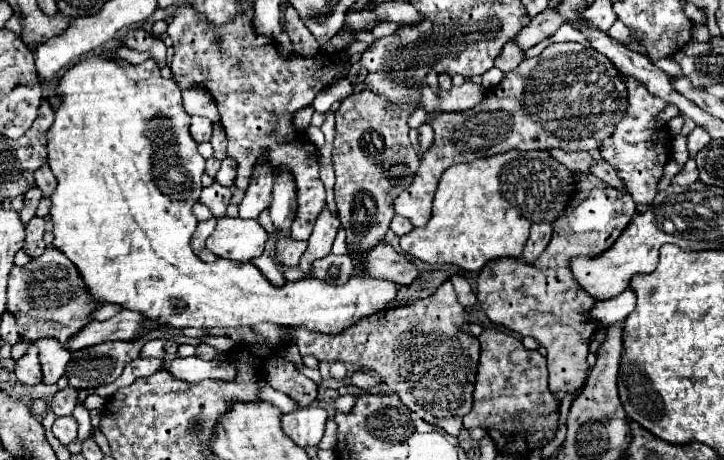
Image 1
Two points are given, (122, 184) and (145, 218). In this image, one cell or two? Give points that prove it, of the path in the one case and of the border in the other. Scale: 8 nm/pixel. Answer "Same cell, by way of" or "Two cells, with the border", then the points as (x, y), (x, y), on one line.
Same cell, by way of (138, 199)

